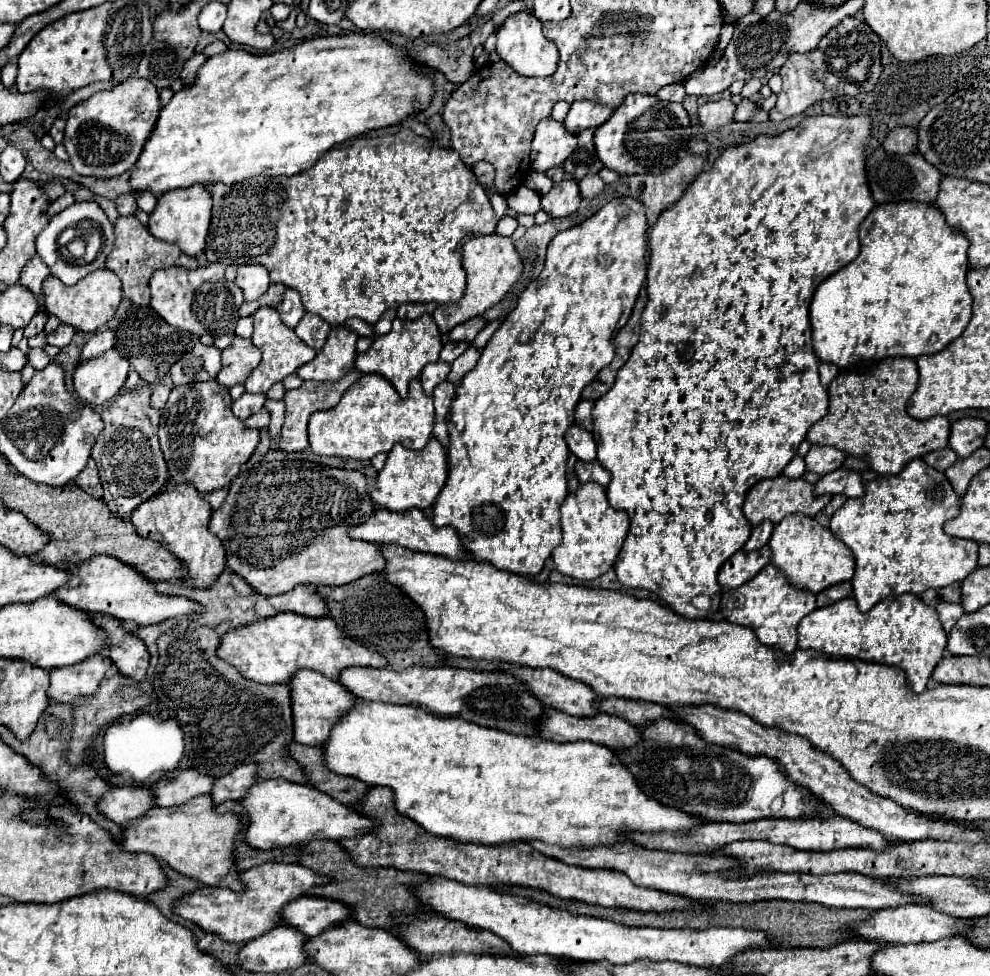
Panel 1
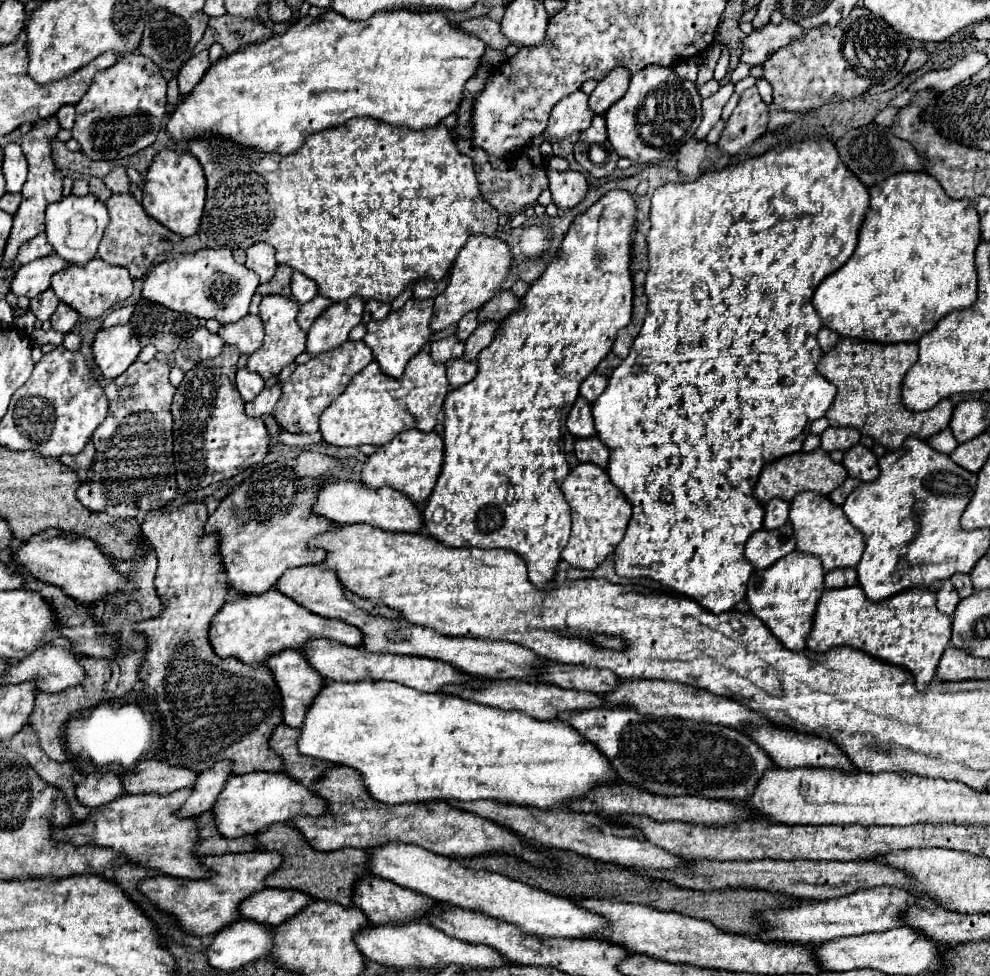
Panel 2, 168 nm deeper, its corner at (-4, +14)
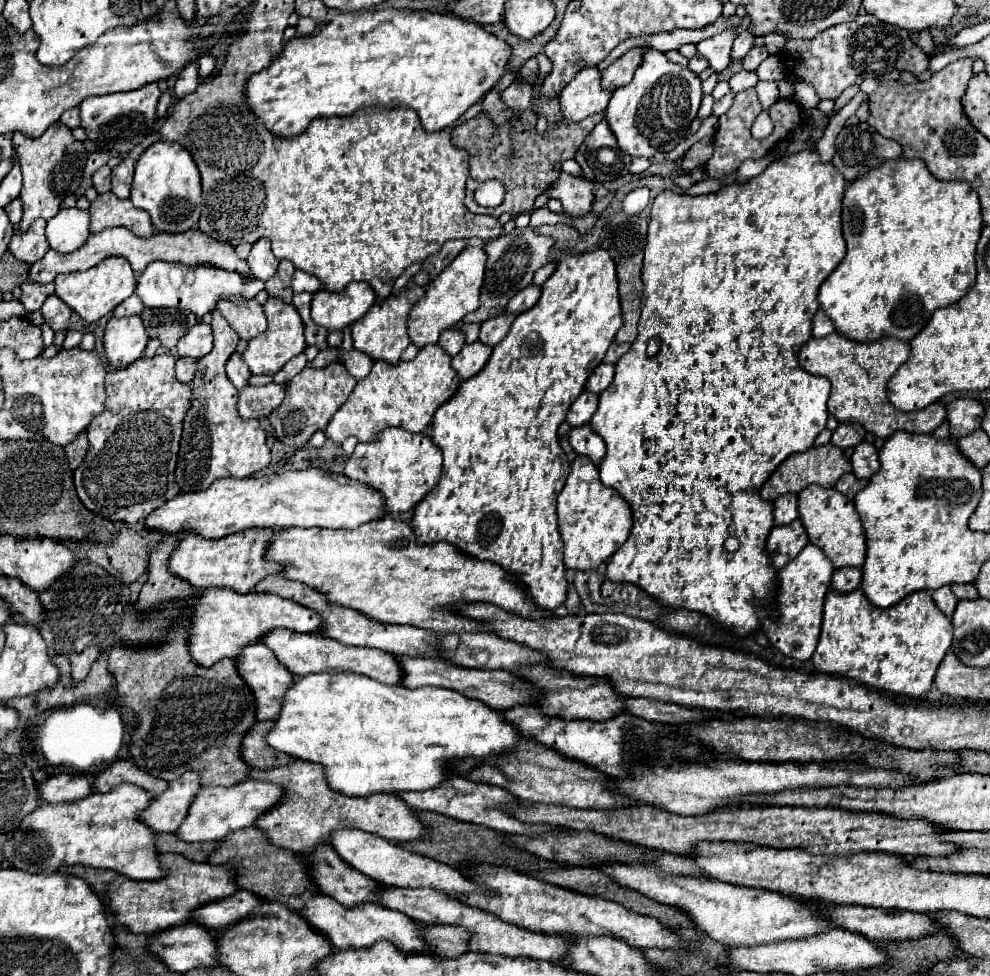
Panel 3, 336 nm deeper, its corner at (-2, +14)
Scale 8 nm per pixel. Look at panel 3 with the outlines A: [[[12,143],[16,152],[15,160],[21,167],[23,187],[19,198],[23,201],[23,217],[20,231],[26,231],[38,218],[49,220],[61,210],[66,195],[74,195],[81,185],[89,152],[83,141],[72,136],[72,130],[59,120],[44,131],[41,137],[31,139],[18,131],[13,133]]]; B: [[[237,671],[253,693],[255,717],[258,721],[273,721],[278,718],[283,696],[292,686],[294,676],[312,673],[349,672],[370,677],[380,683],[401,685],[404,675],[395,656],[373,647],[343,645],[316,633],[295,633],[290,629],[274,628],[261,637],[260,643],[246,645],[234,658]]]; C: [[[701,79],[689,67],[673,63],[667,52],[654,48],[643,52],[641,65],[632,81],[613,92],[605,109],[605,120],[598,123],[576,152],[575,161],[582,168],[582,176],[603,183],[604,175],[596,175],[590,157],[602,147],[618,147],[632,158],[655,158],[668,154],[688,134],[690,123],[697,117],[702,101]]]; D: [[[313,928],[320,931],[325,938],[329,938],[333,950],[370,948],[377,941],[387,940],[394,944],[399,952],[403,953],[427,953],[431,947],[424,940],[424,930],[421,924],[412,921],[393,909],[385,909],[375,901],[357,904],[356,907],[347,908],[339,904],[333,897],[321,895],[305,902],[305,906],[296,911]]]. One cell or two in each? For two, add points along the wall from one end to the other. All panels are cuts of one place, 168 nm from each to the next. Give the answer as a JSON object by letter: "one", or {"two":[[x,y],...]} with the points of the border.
{"A":"one","B":{"two":[[260,642],[275,658],[293,676]]},"C":{"two":[[605,119],[613,132],[618,146]]},"D":"one"}

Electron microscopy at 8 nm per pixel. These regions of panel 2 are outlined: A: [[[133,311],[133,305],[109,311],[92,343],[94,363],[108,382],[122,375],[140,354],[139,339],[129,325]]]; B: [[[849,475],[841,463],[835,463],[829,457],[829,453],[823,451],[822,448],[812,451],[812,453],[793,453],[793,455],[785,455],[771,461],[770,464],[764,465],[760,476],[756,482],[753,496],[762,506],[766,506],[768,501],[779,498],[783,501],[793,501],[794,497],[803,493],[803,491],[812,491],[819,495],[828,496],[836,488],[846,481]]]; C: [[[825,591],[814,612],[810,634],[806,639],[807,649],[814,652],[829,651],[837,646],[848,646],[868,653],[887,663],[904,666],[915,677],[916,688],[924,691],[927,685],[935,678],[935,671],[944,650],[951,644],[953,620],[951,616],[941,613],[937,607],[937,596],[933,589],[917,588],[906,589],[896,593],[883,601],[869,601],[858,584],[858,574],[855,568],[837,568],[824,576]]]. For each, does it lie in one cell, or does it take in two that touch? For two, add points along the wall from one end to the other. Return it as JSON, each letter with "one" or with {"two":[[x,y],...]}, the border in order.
{"A":{"two":[[128,324],[122,323],[100,328]]},"B":"one","C":{"two":[[857,584],[841,587],[825,590]]}}

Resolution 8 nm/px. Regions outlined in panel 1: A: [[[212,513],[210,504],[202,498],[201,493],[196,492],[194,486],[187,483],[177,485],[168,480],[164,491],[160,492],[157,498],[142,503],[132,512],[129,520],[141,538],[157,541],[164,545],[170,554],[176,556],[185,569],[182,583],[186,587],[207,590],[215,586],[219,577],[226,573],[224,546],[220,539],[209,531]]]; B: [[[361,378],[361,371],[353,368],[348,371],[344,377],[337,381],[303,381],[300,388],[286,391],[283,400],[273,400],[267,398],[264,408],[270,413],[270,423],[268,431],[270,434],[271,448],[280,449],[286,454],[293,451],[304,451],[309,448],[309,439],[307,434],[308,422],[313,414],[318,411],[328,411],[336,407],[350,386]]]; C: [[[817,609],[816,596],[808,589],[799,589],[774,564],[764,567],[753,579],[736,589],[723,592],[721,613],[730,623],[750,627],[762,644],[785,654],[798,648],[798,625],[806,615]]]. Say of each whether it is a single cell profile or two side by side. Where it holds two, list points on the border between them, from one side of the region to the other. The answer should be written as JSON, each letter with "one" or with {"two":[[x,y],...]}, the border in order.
{"A":"one","B":{"two":[[283,399],[284,417],[280,429],[279,448]]},"C":"one"}

